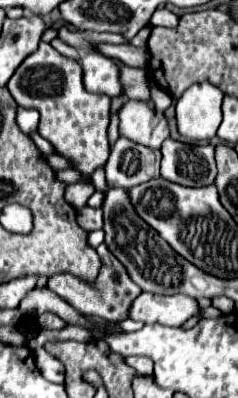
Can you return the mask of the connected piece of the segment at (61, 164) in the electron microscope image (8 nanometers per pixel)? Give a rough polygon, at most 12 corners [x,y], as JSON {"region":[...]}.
{"region":[[57,154],[43,155],[54,170],[72,168],[68,159]]}

